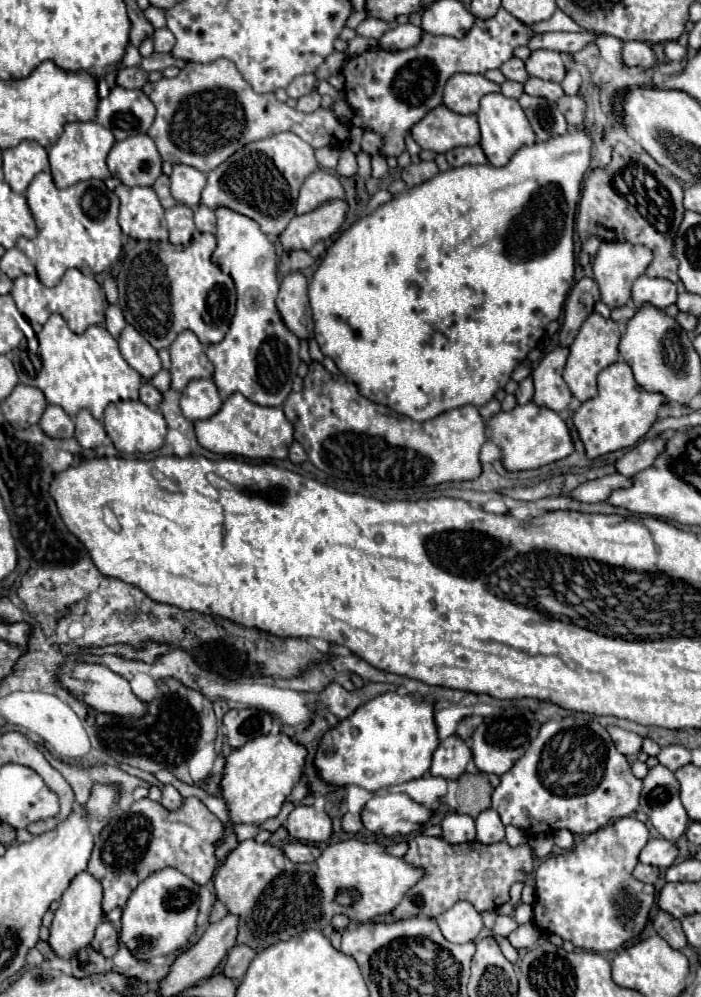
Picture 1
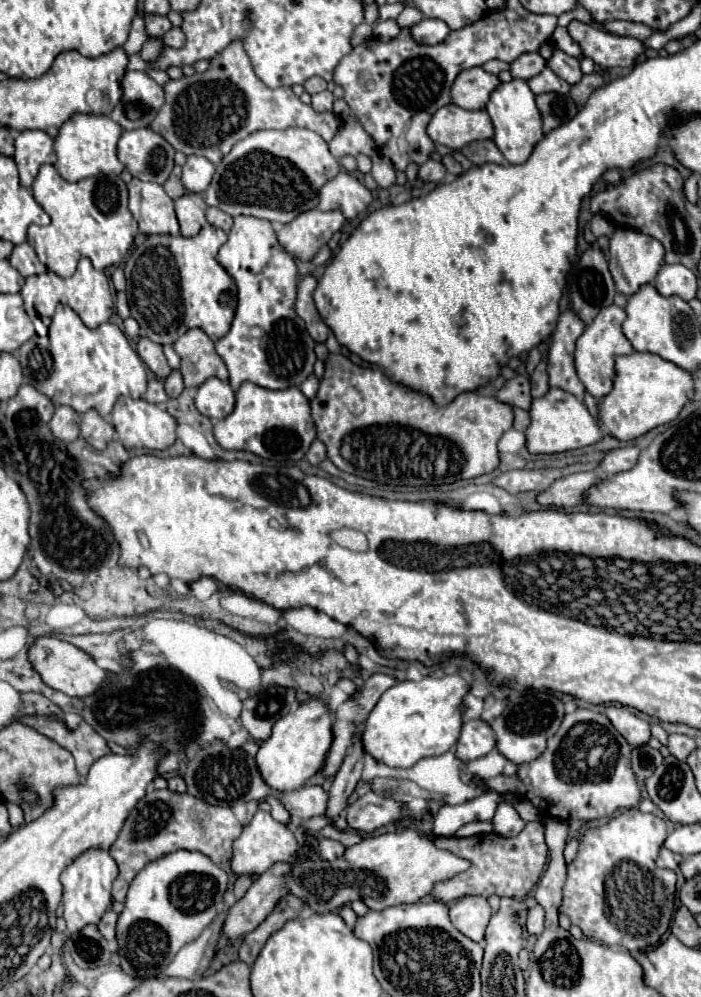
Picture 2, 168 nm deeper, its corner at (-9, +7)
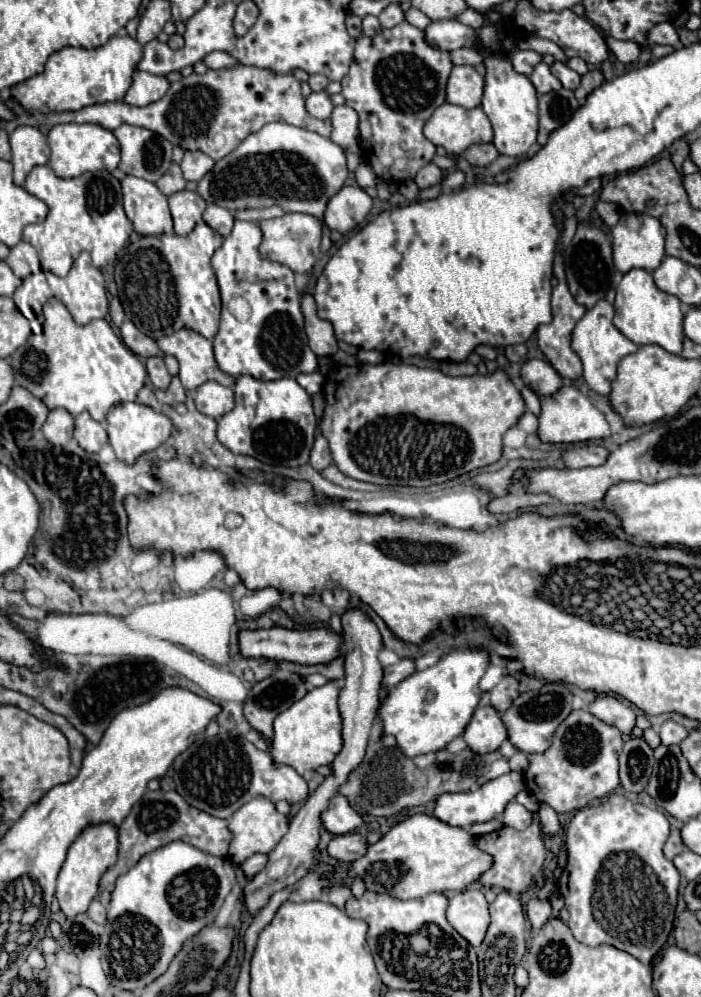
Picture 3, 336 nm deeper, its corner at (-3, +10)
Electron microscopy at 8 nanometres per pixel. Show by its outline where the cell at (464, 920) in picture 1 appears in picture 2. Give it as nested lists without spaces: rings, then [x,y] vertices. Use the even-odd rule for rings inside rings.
[[[463,896],[451,904],[449,918],[459,932],[483,944],[485,928],[491,918],[491,906],[483,896]]]

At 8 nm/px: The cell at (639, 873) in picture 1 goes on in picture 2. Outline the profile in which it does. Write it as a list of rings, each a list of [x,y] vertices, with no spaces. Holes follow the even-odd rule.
[[[663,848],[661,854],[659,854],[659,858],[657,858],[657,866],[669,868],[669,870],[677,870],[677,866],[681,864],[681,860],[683,860],[683,858],[681,858],[679,854],[675,854],[675,852]]]

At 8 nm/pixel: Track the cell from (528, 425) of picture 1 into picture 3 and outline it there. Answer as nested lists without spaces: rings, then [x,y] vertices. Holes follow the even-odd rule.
[[[563,385],[555,395],[539,397],[539,401],[541,401],[541,415],[537,435],[543,443],[577,443],[589,439],[603,439],[611,435],[605,415],[571,385]]]

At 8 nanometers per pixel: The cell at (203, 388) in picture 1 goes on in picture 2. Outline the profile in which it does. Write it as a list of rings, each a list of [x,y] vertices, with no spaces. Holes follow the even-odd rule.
[[[209,378],[205,384],[199,386],[195,406],[203,416],[213,418],[213,420],[217,420],[217,418],[221,420],[233,412],[235,392],[227,380]]]

